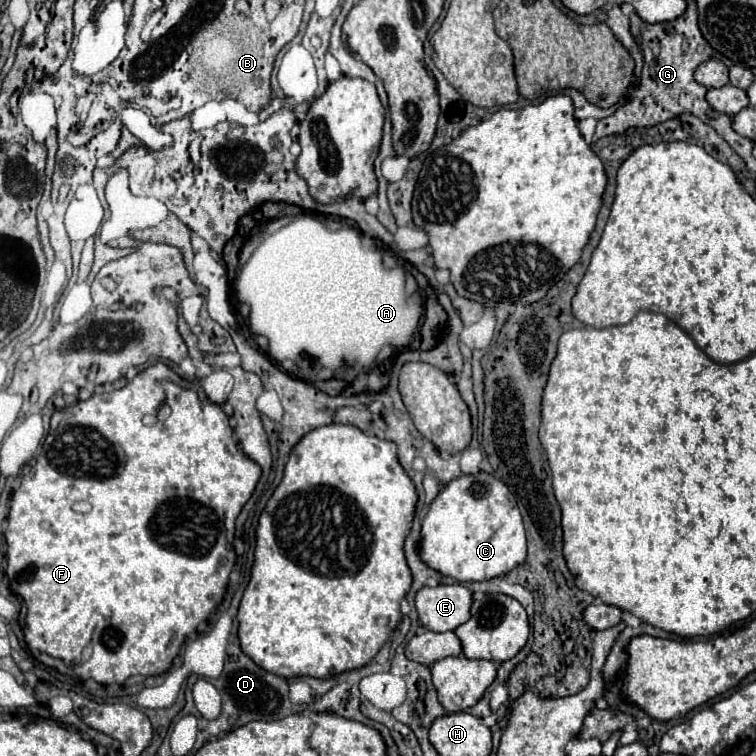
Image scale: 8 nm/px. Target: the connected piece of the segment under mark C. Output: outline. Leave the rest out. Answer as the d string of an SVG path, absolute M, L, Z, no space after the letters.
M487 472L461 474L431 502L421 522L421 560L457 582L481 582L505 576L525 560L525 528L521 512L509 500L509 488Z

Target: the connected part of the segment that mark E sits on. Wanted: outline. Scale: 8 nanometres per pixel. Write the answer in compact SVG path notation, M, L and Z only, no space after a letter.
M439 584L435 588L423 586L415 594L415 608L419 614L419 622L425 630L433 630L433 632L455 630L459 624L471 618L471 592L463 584Z

